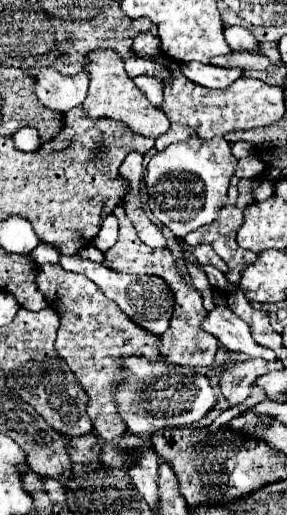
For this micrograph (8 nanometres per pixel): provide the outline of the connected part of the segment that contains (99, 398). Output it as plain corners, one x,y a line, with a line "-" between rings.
59,264
39,266
37,286
45,294
47,302
57,308
61,326
57,332
55,348
89,396
87,414
93,422
93,428
101,438
113,440
113,434
127,432
127,426
123,424
119,414
111,408
111,404
115,404
111,388
125,372
119,368
119,362
135,354
137,350
141,356
159,358
161,354
159,350
155,350
159,344
159,336
139,330
139,326
135,326
129,318
123,318
123,314
115,310
115,304
107,300
105,294
91,280
83,278
81,274
67,272

